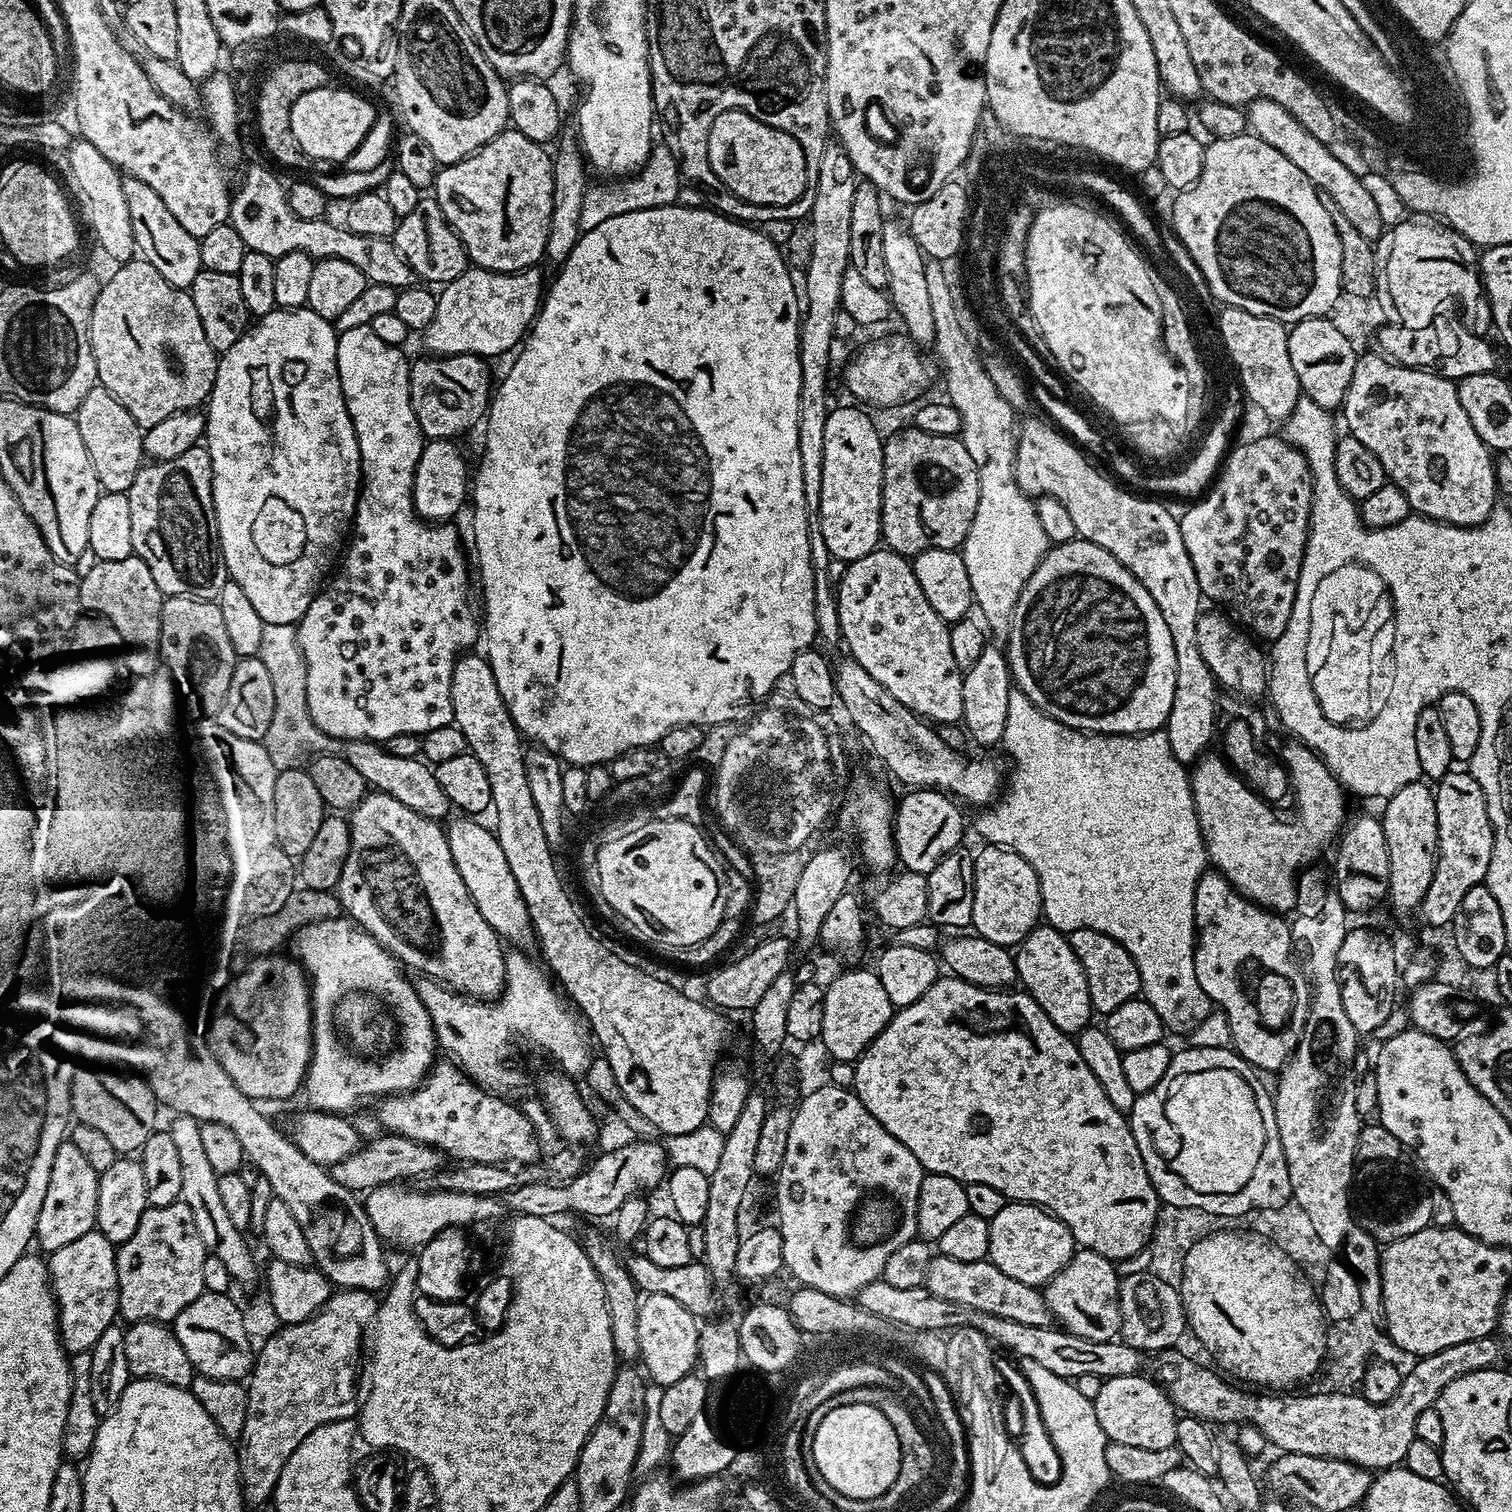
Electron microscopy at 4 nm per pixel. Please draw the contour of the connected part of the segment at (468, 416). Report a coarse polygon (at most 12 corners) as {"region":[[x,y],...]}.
{"region":[[474,354],[410,364],[410,398],[428,440],[485,419],[489,361]]}

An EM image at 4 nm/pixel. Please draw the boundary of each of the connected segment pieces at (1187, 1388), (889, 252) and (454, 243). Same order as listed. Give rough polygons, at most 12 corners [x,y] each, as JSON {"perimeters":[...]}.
{"perimeters":[[[1490,1335],[1351,1391],[1245,1390],[1179,1347],[1154,1376],[1183,1415],[1253,1424],[1281,1453],[1403,1465],[1418,1414],[1501,1363]],[[885,223],[887,295],[903,331],[936,338],[926,257],[903,223]],[[435,198],[399,217],[390,239],[429,285],[470,267]]]}

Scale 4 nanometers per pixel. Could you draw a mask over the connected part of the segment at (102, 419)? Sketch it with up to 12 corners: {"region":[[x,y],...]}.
{"region":[[110,390],[74,419],[101,489],[127,493],[146,460],[144,432]]}

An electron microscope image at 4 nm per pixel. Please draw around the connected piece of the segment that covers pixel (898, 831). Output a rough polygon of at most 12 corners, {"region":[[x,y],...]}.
{"region":[[922,788],[898,800],[892,833],[907,871],[927,874],[961,847],[951,795]]}

